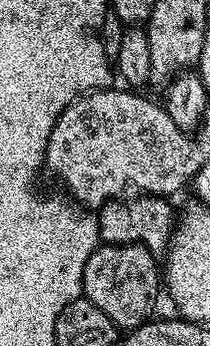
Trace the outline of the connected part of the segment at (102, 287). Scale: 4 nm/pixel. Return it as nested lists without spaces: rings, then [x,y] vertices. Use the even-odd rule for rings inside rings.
[[[103,243],[95,248],[89,261],[85,261],[83,295],[97,305],[97,309],[101,309],[101,313],[105,313],[116,327],[137,328],[156,314],[155,302],[159,299],[159,291],[161,295],[161,267],[158,262],[155,264],[155,259],[151,250],[140,243]]]

